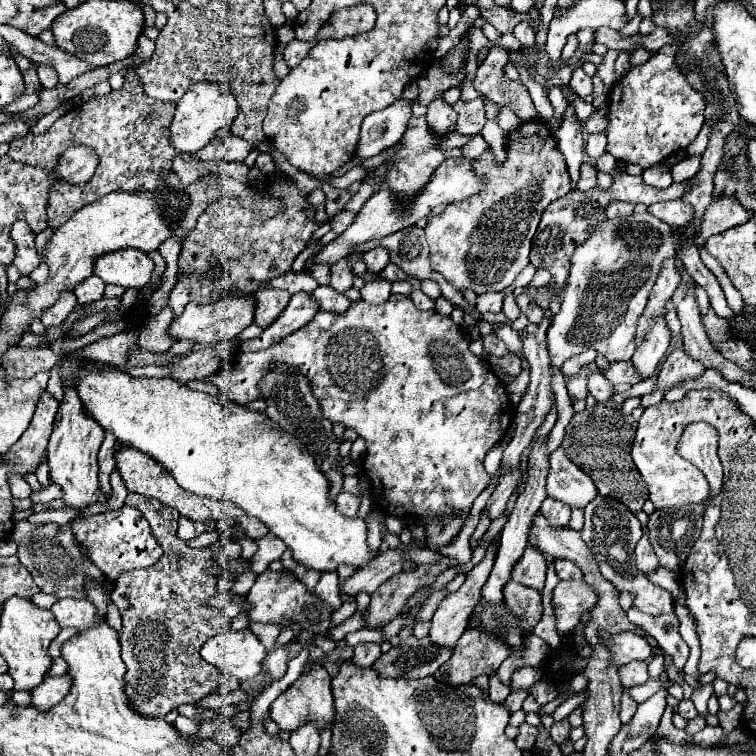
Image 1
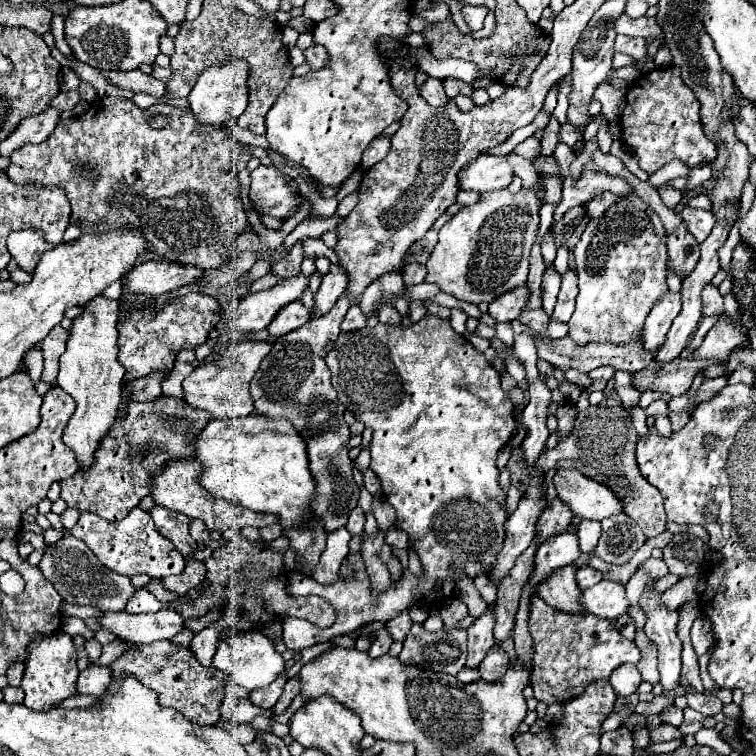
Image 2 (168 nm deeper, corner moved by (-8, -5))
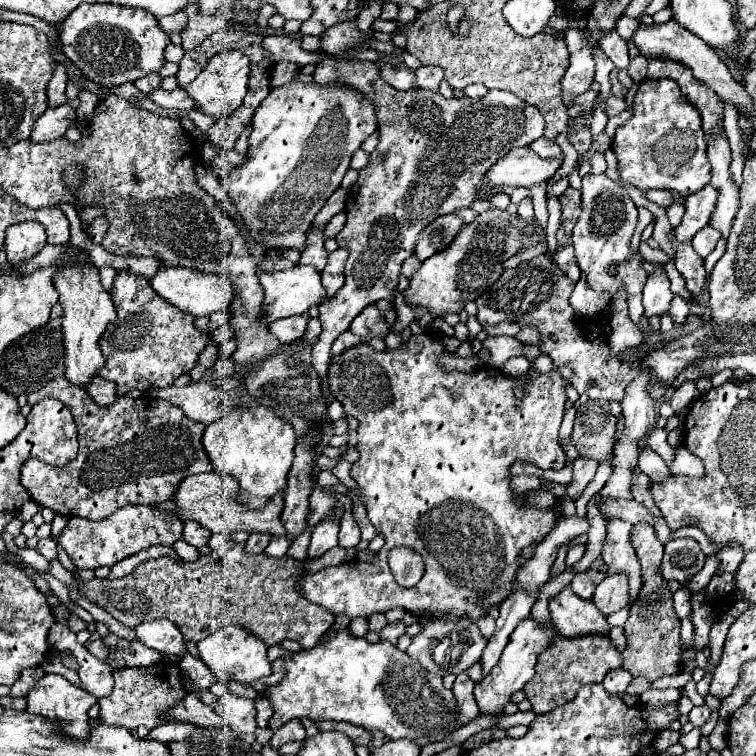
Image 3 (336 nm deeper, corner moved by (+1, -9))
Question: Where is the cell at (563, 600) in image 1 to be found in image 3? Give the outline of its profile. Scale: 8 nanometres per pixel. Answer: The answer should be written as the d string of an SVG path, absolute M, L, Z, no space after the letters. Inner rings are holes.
M622 574L606 576L596 586L592 602L604 616L610 616L612 612L618 612L618 610L626 608L628 606L628 582L626 582L626 576L622 576Z

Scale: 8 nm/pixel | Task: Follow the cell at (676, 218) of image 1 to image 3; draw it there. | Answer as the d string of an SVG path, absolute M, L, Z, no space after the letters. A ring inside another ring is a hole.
M706 226L706 228L702 228L702 230L698 230L698 232L694 234L692 246L694 246L694 250L696 250L702 258L706 258L706 256L714 250L714 246L716 246L718 240L720 240L720 238L718 238L718 232L714 232L714 228Z

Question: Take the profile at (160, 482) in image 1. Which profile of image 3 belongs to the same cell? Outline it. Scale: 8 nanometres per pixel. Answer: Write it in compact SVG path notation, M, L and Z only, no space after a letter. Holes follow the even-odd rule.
M204 472L204 474L192 474L186 476L174 496L172 502L176 504L176 516L180 520L196 520L200 526L208 528L212 534L232 534L238 530L244 532L266 532L270 536L284 536L286 530L280 522L280 512L284 506L284 494L280 492L278 496L274 496L274 500L270 500L270 504L266 504L260 510L246 510L242 508L242 504L234 502L238 490L238 482L230 480L230 476L218 476L216 472Z

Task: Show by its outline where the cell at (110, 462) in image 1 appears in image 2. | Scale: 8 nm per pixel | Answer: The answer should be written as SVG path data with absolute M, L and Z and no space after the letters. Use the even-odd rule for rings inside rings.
M67 508L67 510L61 514L61 524L63 524L63 528L69 532L69 530L77 524L77 518L79 518L79 510Z

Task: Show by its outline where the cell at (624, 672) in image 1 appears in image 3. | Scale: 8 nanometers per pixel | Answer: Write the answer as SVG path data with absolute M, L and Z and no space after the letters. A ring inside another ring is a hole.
M616 668L616 670L610 670L610 672L606 674L606 678L604 678L602 684L604 684L606 692L610 692L610 694L614 694L614 696L622 696L622 694L626 692L630 680L632 680L630 672L626 672L624 668Z

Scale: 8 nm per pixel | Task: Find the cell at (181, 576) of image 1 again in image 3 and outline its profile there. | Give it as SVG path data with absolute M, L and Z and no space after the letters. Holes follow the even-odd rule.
M158 662L146 668L122 668L114 670L114 690L110 696L102 698L100 718L106 724L126 726L134 736L148 736L150 730L164 724L164 712L174 708L186 696L186 686L182 670L168 662Z

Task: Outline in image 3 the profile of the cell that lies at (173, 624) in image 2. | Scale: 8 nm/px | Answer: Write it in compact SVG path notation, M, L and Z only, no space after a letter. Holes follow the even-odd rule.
M148 620L148 622L134 626L132 630L134 630L138 642L142 642L144 646L154 648L158 652L182 656L186 650L182 634L178 632L176 624L172 624L170 620Z

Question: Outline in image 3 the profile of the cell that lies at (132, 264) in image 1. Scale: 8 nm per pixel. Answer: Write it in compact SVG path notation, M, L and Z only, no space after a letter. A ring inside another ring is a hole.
M160 268L150 278L150 286L160 298L164 298L166 302L178 306L182 312L188 312L192 316L210 316L214 312L220 312L228 308L234 298L232 282L226 276L206 274L206 272L198 272L190 268Z

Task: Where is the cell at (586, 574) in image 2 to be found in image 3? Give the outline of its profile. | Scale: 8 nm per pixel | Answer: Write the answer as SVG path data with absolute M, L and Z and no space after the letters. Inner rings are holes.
M586 570L586 572L576 574L570 586L572 586L572 590L574 590L580 598L590 600L592 594L594 594L594 588L596 588L604 578L606 578L606 574L600 572L600 570Z

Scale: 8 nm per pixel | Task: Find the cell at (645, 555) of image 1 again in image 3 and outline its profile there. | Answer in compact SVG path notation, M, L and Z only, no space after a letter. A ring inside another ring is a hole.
M702 704L702 706L694 706L688 716L690 716L690 722L692 722L694 726L702 726L702 724L710 718L710 712L712 712L712 710L710 710L706 704Z

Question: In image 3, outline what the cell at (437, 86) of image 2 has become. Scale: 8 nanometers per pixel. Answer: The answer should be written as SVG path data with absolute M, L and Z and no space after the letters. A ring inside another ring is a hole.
M378 62L378 66L382 68L382 78L386 78L388 84L392 84L396 90L414 90L416 88L416 74L412 70L408 70L404 64L402 66L390 66L384 62Z

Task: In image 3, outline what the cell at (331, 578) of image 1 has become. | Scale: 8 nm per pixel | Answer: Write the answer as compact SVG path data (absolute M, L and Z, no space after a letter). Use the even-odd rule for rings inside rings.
M324 520L312 530L308 558L320 558L326 550L330 550L334 546L338 546L338 522Z

